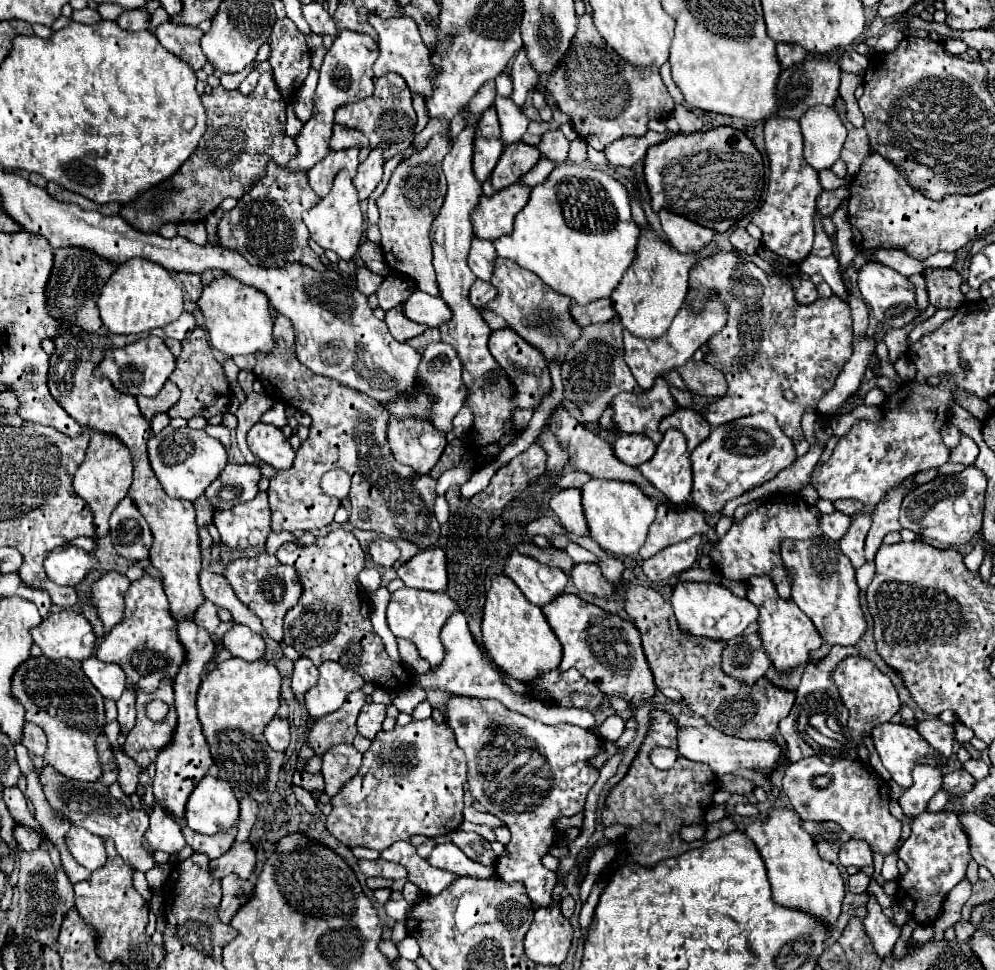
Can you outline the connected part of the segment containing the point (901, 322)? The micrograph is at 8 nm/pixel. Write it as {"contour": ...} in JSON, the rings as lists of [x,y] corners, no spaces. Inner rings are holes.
{"contour":[[[869,262],[867,266],[861,268],[857,286],[861,290],[861,296],[863,296],[865,304],[871,308],[871,314],[883,326],[905,328],[915,318],[921,316],[921,312],[917,308],[917,300],[915,300],[915,288],[913,288],[913,284],[903,274],[891,270],[889,266],[883,266],[879,262]]]}

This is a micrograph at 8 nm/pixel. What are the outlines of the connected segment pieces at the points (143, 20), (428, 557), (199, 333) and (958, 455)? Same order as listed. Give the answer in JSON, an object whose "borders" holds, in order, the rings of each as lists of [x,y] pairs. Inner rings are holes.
{"borders":[[[[145,8],[139,10],[131,10],[131,12],[123,12],[117,18],[117,24],[125,30],[131,32],[139,32],[139,30],[151,30],[151,14]]],[[[441,548],[419,550],[409,562],[405,562],[397,576],[409,588],[417,590],[445,590],[447,588],[447,556]]],[[[195,328],[193,334],[183,340],[183,350],[177,358],[177,366],[171,374],[171,380],[181,390],[179,402],[173,408],[169,408],[169,412],[167,412],[171,418],[177,418],[177,416],[187,418],[187,420],[193,418],[193,416],[211,418],[215,414],[225,414],[227,412],[227,406],[229,406],[229,400],[231,400],[229,384],[225,380],[221,364],[213,358],[213,352],[211,352],[211,346],[207,342],[207,336],[205,336],[203,328]]],[[[961,434],[961,442],[959,446],[951,452],[951,462],[961,462],[961,464],[973,464],[975,458],[979,454],[979,448],[975,444],[975,440],[967,434]]]]}

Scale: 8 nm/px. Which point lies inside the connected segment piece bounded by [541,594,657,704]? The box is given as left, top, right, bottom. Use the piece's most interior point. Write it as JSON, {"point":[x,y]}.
{"point":[607,650]}

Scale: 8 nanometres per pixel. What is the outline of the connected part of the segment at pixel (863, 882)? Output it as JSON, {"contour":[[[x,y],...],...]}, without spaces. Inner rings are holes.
{"contour":[[[857,872],[857,874],[851,874],[851,876],[849,876],[849,880],[847,880],[847,888],[849,888],[849,892],[853,892],[853,894],[861,894],[861,892],[867,890],[869,882],[871,882],[871,878],[869,878],[867,874]]]}

